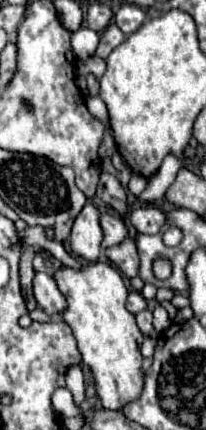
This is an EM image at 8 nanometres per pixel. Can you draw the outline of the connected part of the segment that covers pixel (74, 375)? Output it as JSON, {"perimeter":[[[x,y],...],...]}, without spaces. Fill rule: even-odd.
{"perimeter":[[[70,366],[66,370],[66,388],[72,392],[74,404],[82,404],[86,396],[84,396],[84,378],[80,366]]]}

